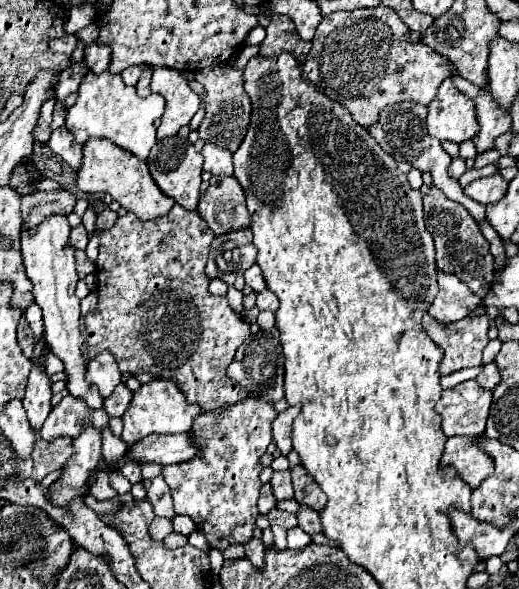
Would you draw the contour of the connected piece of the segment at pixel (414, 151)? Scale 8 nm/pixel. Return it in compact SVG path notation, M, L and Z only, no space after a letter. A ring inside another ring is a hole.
M401 102L401 104L395 104L391 108L385 108L379 116L379 122L369 128L371 136L379 142L379 146L389 154L393 156L393 160L397 162L407 162L411 164L413 168L419 168L421 172L429 172L431 178L433 178L433 184L443 190L443 194L453 200L453 202L459 202L463 204L469 214L475 218L477 224L481 222L487 222L485 220L485 206L481 206L479 202L471 200L469 196L465 196L461 184L457 180L453 180L449 174L447 174L447 168L451 164L451 156L441 148L441 142L439 140L433 140L429 136L429 132L425 132L425 116L427 116L427 108L421 106L421 104L413 104L413 102Z

